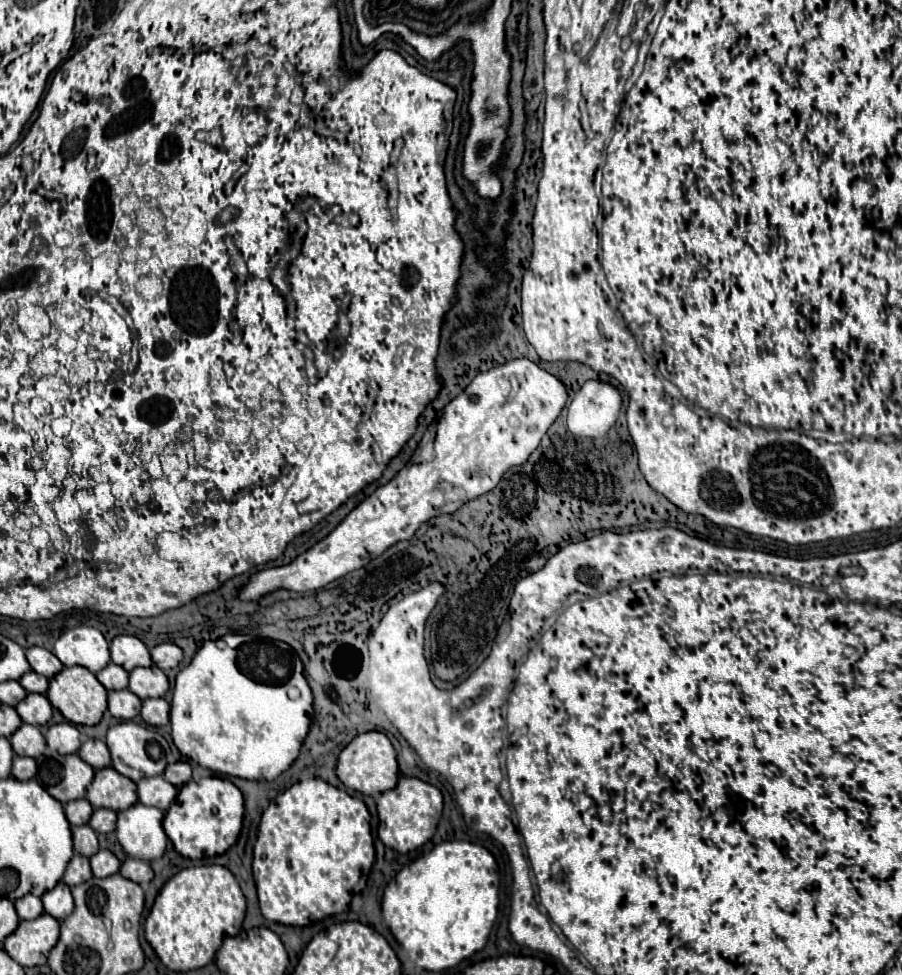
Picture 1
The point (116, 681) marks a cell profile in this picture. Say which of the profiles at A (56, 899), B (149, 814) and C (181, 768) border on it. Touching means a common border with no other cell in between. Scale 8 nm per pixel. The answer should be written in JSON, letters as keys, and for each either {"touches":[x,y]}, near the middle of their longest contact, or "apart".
{"A":"apart","B":"apart","C":"apart"}

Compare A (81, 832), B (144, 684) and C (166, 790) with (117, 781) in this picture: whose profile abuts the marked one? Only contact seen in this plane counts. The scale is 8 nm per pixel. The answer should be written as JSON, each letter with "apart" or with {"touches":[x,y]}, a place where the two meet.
{"A":"apart","B":"apart","C":{"touches":[136,792]}}

